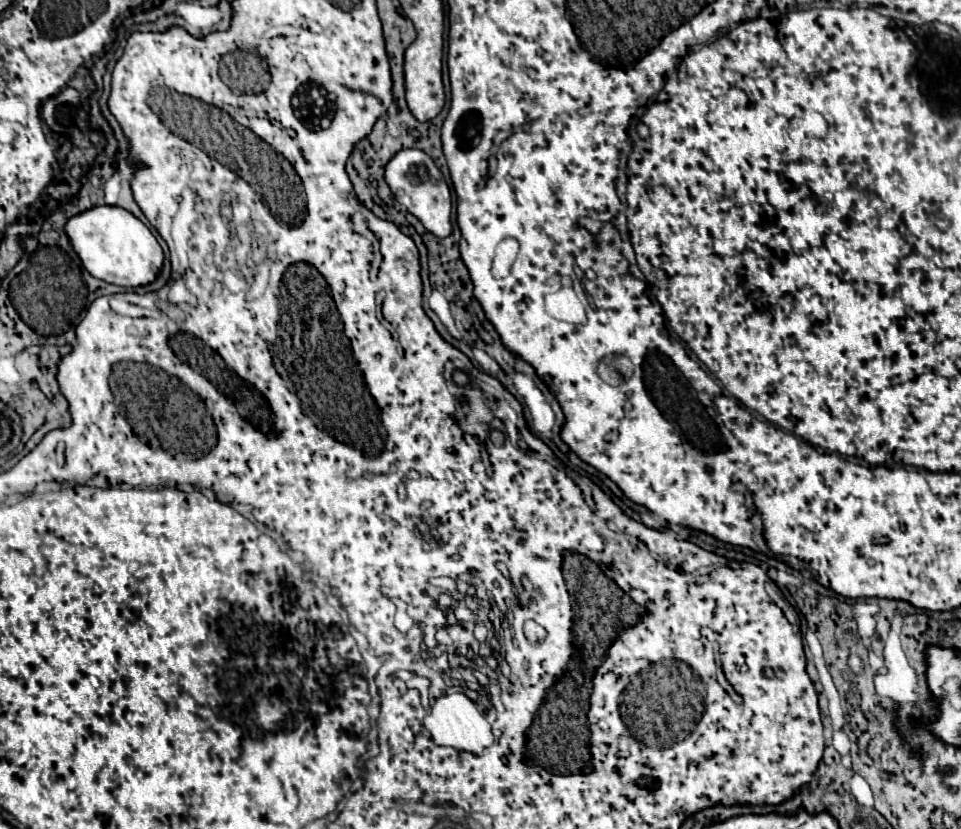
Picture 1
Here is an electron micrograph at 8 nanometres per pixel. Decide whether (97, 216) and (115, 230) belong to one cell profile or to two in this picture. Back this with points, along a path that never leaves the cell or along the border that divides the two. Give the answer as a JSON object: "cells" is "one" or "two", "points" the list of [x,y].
{"cells":"one","points":[[103,229]]}

